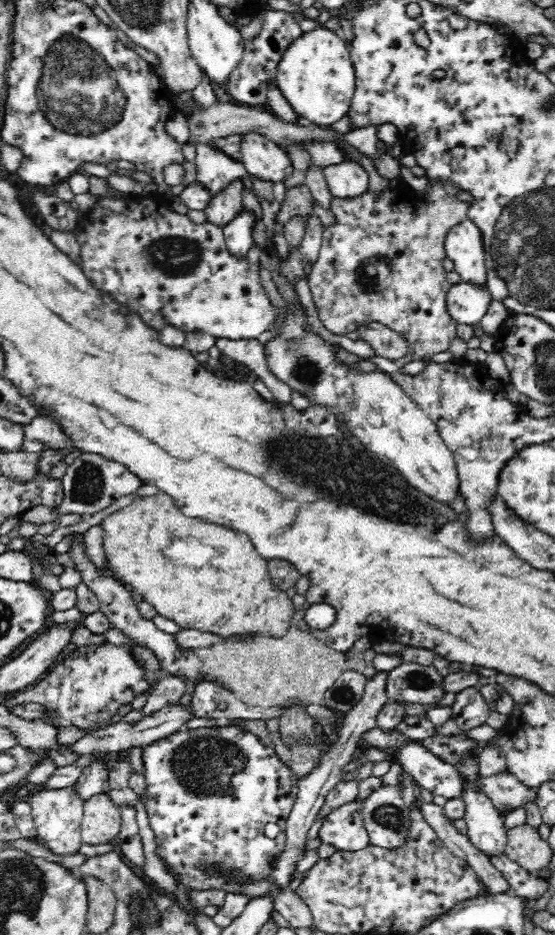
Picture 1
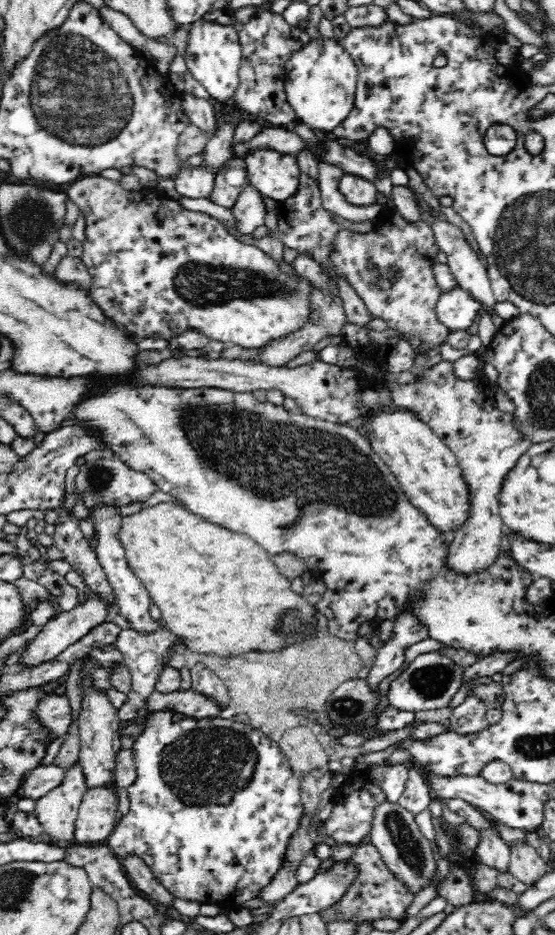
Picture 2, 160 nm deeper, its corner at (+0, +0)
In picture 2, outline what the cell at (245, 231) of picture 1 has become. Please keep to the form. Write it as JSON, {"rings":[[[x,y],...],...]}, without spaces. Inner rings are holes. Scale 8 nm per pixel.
{"rings":[[[254,187],[241,189],[235,206],[231,209],[234,214],[234,228],[238,234],[250,236],[258,226],[264,224],[267,216],[263,195]]]}

